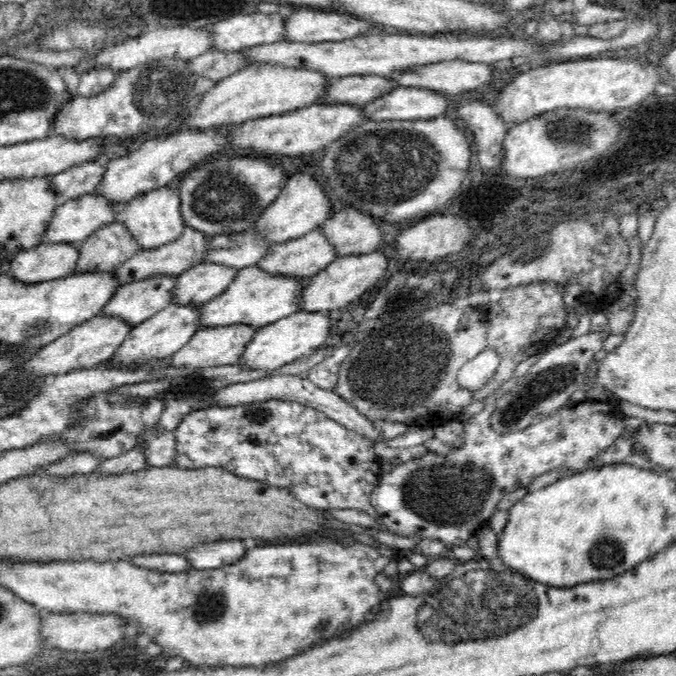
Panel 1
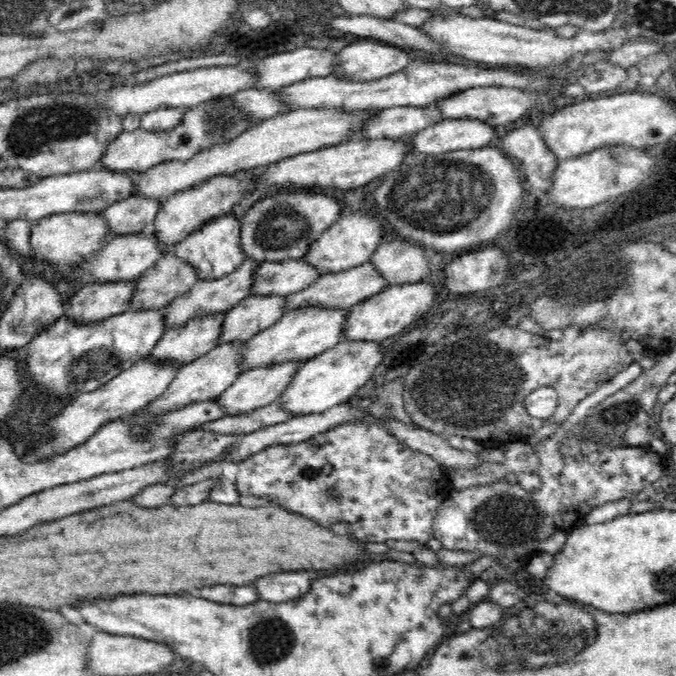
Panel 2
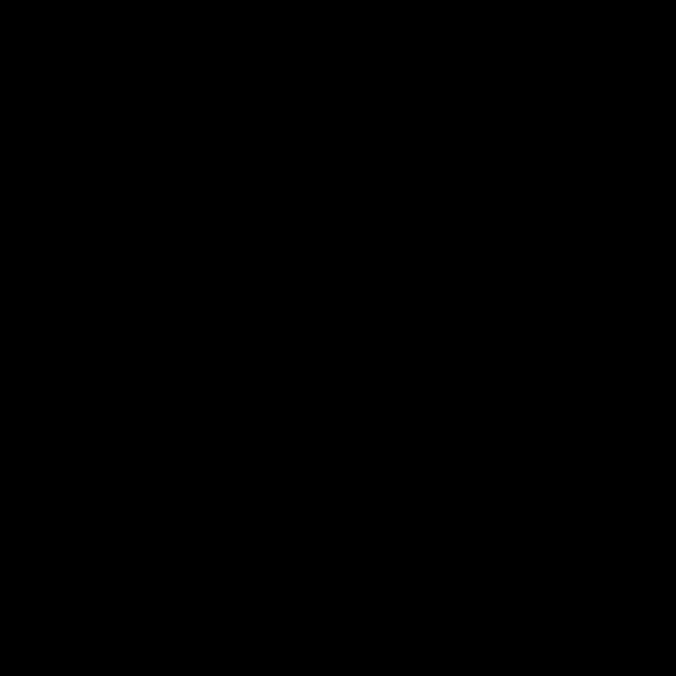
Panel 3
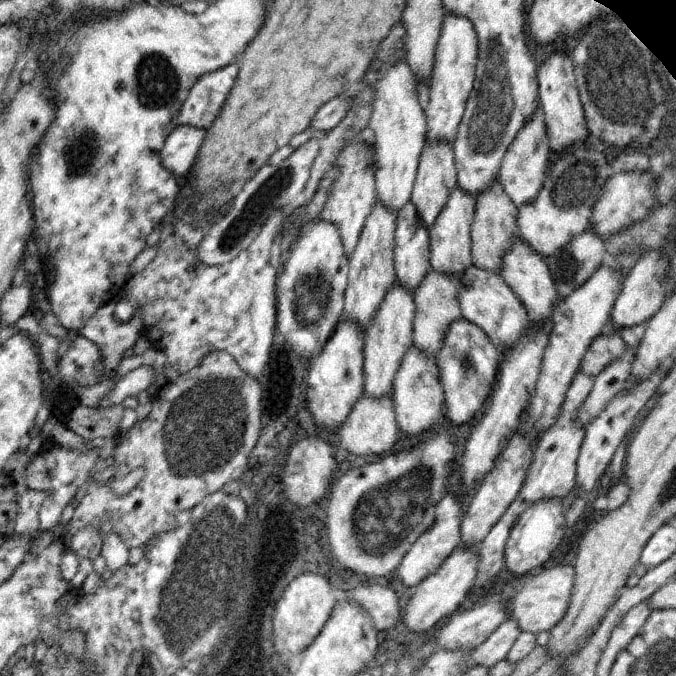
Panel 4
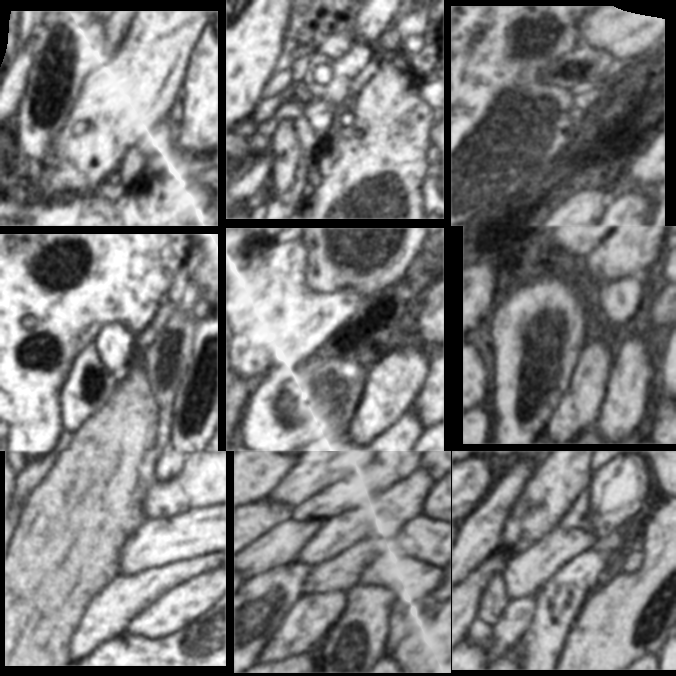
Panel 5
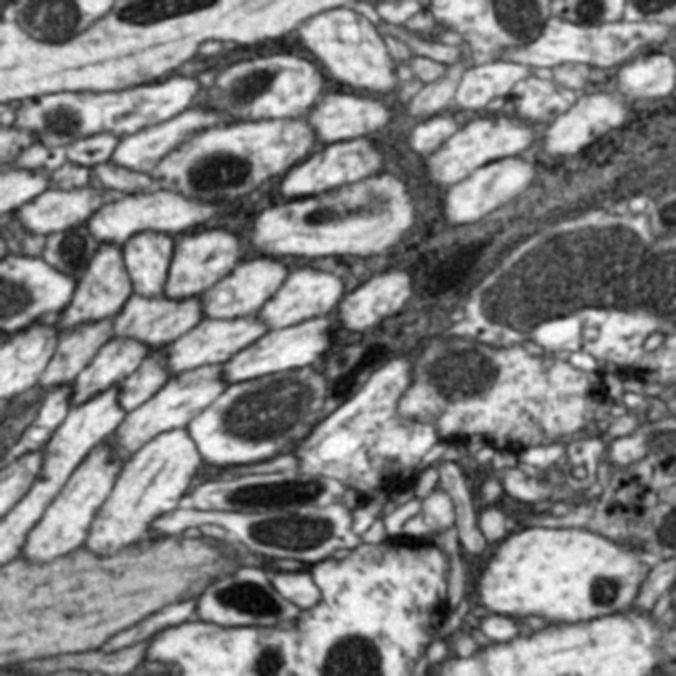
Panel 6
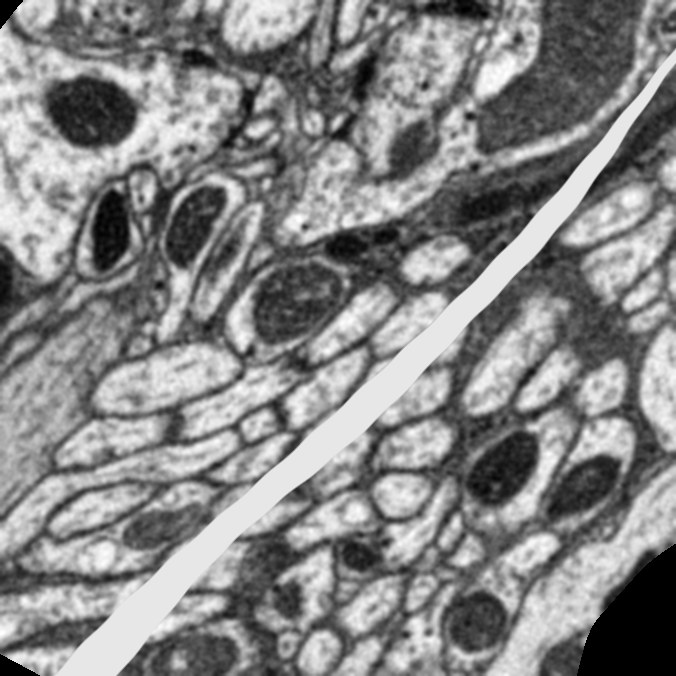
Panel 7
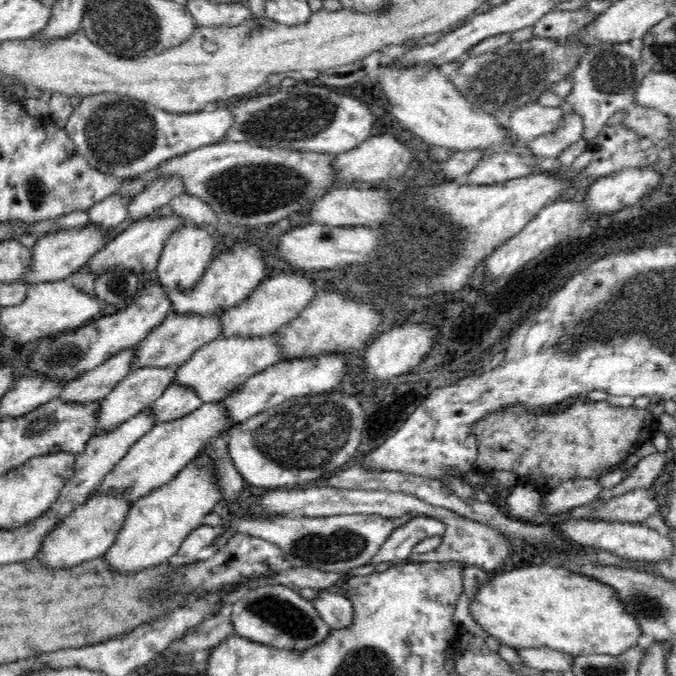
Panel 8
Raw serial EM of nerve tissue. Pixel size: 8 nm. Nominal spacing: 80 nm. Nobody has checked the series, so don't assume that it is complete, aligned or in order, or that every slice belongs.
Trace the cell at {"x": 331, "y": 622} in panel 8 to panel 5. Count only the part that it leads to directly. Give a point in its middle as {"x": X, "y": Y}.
{"x": 113, "y": 342}

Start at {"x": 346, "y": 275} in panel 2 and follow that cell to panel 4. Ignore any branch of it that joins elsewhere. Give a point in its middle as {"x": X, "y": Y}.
{"x": 389, "y": 333}

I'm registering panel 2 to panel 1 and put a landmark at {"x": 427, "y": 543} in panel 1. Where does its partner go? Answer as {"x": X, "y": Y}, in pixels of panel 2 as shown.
{"x": 488, "y": 573}

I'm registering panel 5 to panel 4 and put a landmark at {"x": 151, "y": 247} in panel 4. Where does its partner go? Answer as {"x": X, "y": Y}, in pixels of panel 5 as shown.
{"x": 173, "y": 283}

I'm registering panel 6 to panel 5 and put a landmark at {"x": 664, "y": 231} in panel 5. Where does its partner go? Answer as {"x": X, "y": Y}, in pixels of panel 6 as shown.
{"x": 500, "y": 113}

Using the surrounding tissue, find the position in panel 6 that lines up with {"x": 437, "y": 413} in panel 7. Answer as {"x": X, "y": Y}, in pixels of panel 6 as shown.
{"x": 226, "y": 268}

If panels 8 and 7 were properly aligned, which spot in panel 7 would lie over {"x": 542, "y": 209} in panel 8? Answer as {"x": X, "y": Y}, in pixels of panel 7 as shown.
{"x": 628, "y": 233}

